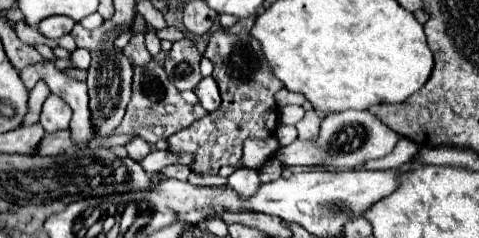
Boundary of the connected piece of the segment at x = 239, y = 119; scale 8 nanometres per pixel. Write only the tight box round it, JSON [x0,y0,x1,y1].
[168,16,284,174]

